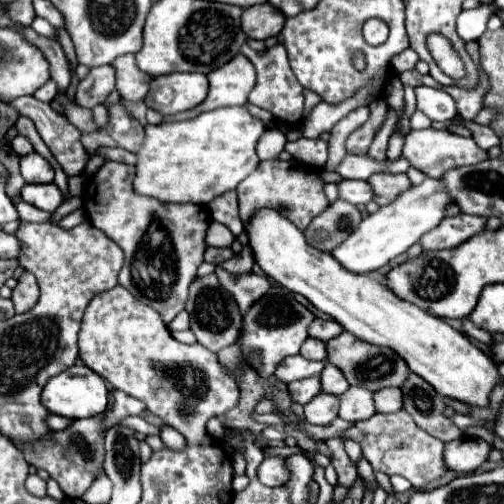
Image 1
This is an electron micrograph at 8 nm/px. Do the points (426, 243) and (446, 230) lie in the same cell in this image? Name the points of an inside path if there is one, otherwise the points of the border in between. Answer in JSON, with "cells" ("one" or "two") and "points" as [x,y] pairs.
{"cells":"one","points":[[436,235]]}

